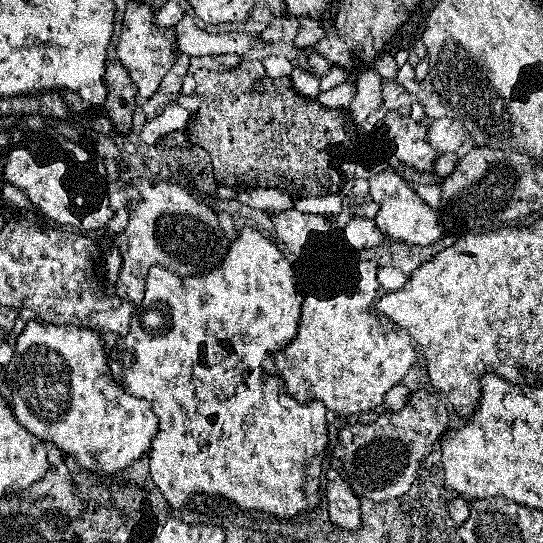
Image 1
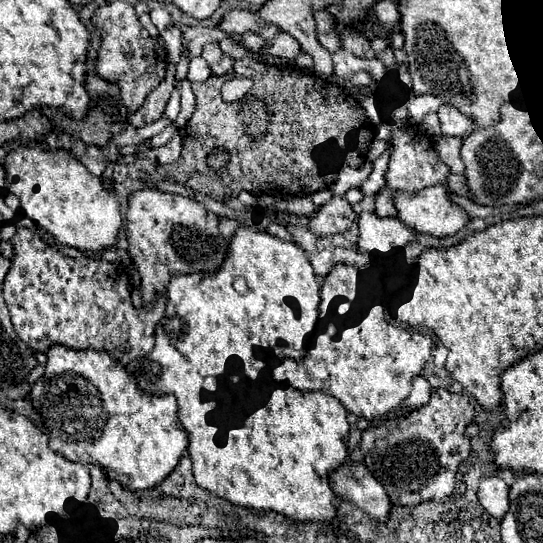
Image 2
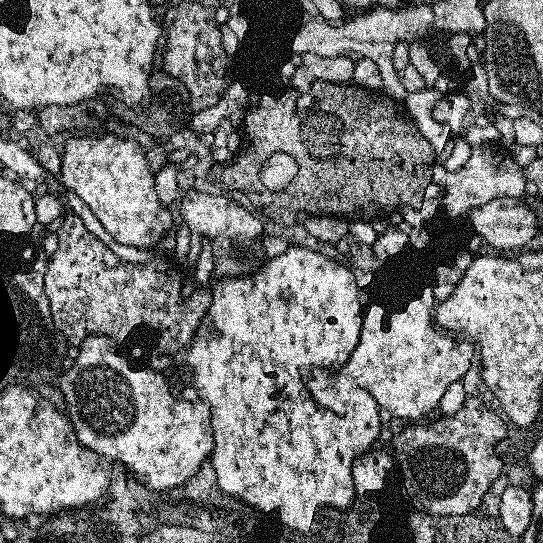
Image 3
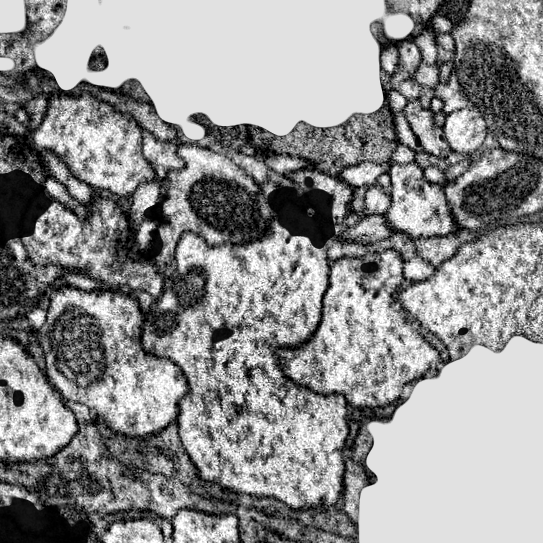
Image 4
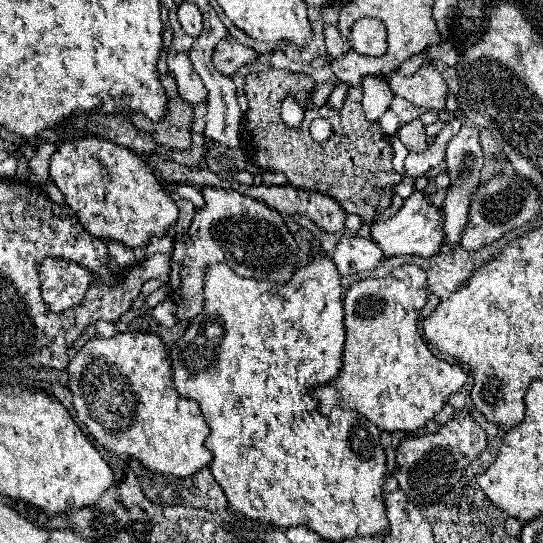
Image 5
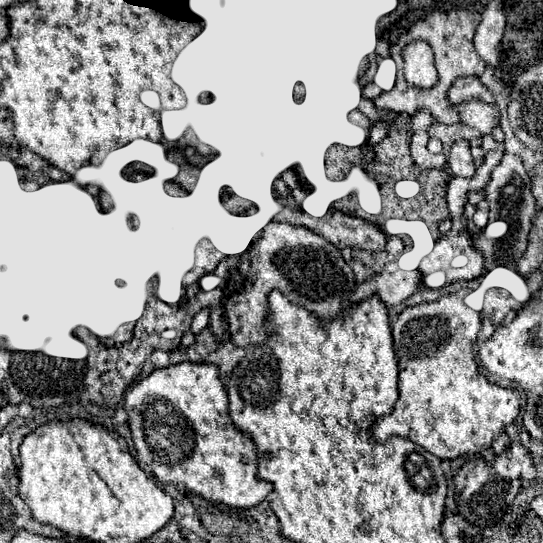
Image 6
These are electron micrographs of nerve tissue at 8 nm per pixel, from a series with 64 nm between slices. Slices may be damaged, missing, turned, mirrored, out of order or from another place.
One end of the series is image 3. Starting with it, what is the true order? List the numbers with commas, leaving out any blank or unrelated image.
3, 2, 1, 4, 5, 6

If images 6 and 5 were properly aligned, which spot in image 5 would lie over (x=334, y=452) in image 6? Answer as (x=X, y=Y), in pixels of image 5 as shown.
(x=278, y=424)

